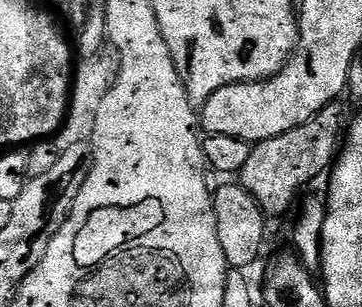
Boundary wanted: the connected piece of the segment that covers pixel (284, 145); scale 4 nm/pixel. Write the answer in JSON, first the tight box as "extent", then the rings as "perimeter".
{"extent":[240,103,344,219],"perimeter":[[[338,103],[330,104],[316,114],[310,122],[284,135],[259,141],[251,148],[248,163],[244,163],[240,174],[240,183],[250,192],[252,199],[260,203],[267,218],[274,219],[281,213],[288,212],[290,208],[291,212],[303,192],[301,189],[333,166],[340,152],[340,142],[344,137],[344,121],[342,125],[340,106],[341,104]]]}

